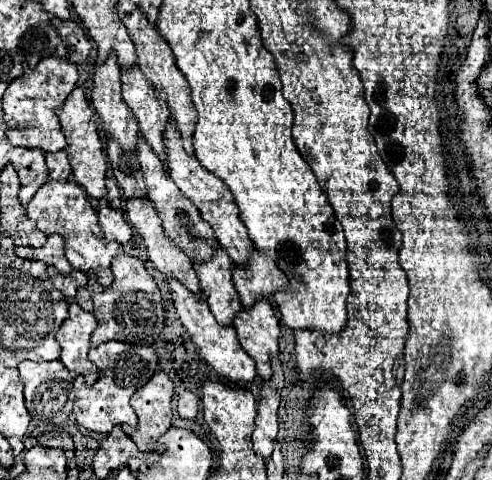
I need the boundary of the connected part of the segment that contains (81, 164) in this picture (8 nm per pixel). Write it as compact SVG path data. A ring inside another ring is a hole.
M75 87L69 97L65 99L65 103L57 109L57 117L61 121L61 131L67 137L67 155L69 155L69 163L73 169L73 175L77 179L77 183L93 197L93 199L101 199L107 195L107 187L105 187L105 175L107 175L107 157L105 157L105 149L99 137L99 129L93 127L95 121L93 119L93 109L83 93L81 87Z

